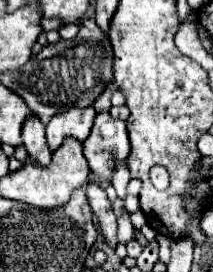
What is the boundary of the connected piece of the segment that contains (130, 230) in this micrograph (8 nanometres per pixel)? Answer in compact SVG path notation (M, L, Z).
M124 212L124 214L118 218L118 244L128 244L132 238L136 238L134 226L130 224L128 212Z

